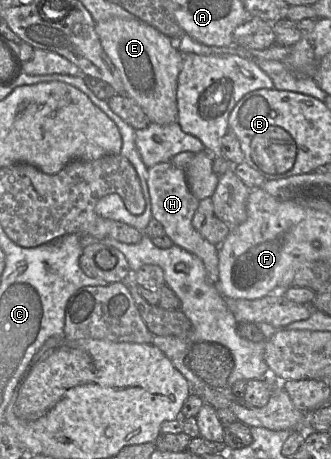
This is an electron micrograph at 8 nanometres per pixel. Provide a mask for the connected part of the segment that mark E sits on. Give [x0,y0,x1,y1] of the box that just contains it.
[95,18,183,123]

